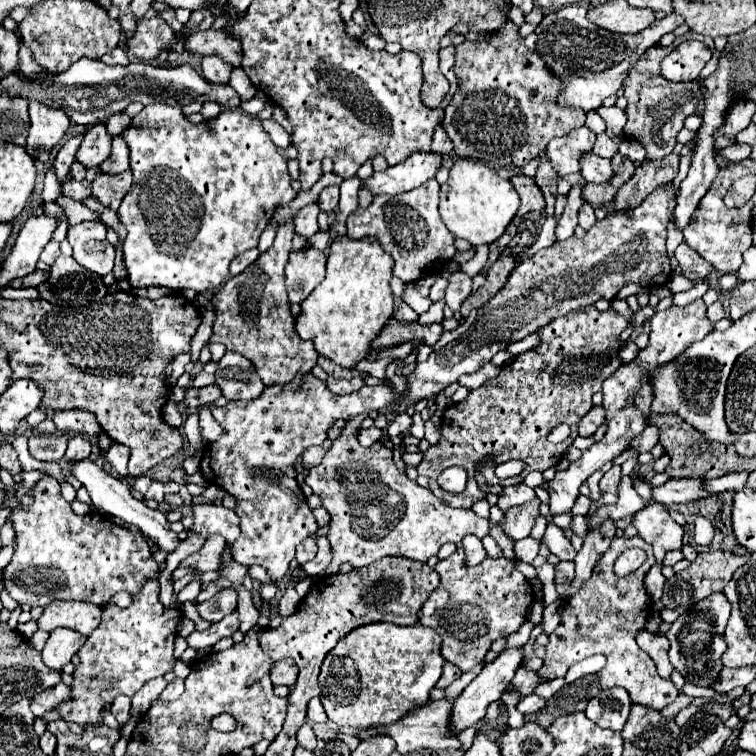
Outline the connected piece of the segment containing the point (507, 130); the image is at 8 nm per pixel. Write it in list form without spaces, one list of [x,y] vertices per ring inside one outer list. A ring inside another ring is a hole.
[[[506,18],[506,24],[500,26],[488,40],[484,42],[462,42],[456,48],[456,78],[460,82],[458,92],[452,102],[446,106],[446,114],[442,120],[442,128],[450,136],[454,144],[454,154],[460,158],[478,160],[490,168],[498,166],[526,166],[532,158],[546,150],[548,142],[556,136],[564,136],[574,128],[584,126],[586,112],[578,108],[562,108],[558,106],[558,96],[562,94],[560,78],[546,66],[542,56],[536,50],[524,46],[518,26]]]

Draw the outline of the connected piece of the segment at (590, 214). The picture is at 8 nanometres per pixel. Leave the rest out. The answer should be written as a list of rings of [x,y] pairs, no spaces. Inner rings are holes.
[[[584,202],[584,204],[582,204],[582,208],[578,210],[578,224],[580,224],[584,230],[588,230],[594,222],[596,222],[594,208],[592,208],[588,202]]]

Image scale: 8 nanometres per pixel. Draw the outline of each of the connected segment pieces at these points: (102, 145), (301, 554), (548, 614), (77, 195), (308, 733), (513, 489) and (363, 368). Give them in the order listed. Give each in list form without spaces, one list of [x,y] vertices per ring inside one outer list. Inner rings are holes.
[[[96,124],[86,130],[82,144],[76,150],[76,162],[84,164],[86,168],[96,168],[110,156],[110,148],[112,138],[106,134],[104,124]]]
[[[306,538],[306,540],[296,548],[296,560],[298,560],[298,564],[302,566],[302,564],[306,564],[308,560],[312,560],[312,558],[316,556],[316,550],[318,550],[316,540]]]
[[[554,602],[554,604],[550,604],[550,606],[544,608],[544,616],[542,616],[542,622],[540,622],[544,634],[550,636],[558,628],[560,614],[562,614],[562,602]]]
[[[68,180],[68,182],[64,182],[62,190],[68,198],[78,200],[78,202],[84,202],[86,198],[92,196],[92,184],[88,180],[80,180],[80,182],[78,180]]]
[[[302,724],[298,734],[296,734],[296,738],[298,738],[298,746],[302,746],[306,750],[314,750],[316,748],[316,736],[314,736],[314,730],[310,728],[310,724]]]
[[[524,482],[522,484],[514,484],[514,486],[506,486],[502,490],[502,494],[498,496],[498,506],[506,512],[508,508],[512,506],[518,506],[518,504],[524,504],[528,500],[534,500],[536,494],[532,488],[528,488]]]
[[[393,358],[379,359],[374,361],[364,359],[356,364],[353,369],[360,372],[367,372],[373,377],[384,380],[386,379],[386,368],[392,362]]]

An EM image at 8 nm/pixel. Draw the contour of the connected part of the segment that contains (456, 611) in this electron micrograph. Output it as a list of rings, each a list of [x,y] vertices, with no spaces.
[[[458,548],[450,558],[440,560],[436,572],[442,578],[440,586],[428,596],[428,602],[422,604],[418,622],[434,628],[442,636],[444,660],[456,664],[462,672],[468,672],[476,664],[482,664],[494,640],[508,638],[526,622],[534,590],[506,558],[486,558],[478,566],[466,568],[462,548]]]

